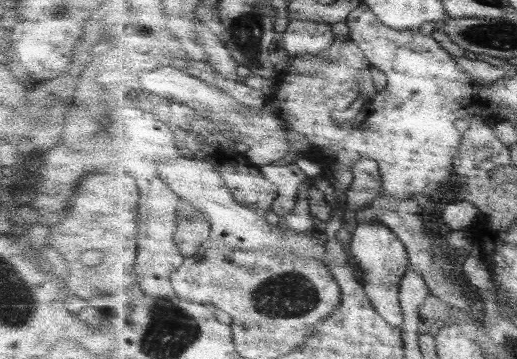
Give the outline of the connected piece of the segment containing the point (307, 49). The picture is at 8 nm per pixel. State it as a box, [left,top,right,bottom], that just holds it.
[283,20,335,58]

